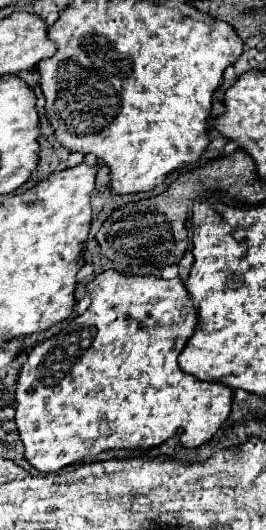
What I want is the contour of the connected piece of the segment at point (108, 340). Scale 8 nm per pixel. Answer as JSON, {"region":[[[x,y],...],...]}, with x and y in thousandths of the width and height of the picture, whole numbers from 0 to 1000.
{"region":[[[398,509],[398,513],[368,517],[338,536],[323,536],[323,551],[338,555],[338,566],[346,566],[338,581],[308,596],[286,596],[278,604],[263,604],[211,630],[211,649],[203,649],[203,638],[180,638],[165,645],[135,649],[105,664],[105,679],[75,698],[75,713],[60,725],[60,804],[75,815],[75,830],[90,838],[90,860],[113,872],[113,879],[128,879],[143,891],[218,891],[226,883],[301,872],[316,860],[376,857],[383,849],[421,849],[421,845],[496,849],[496,845],[594,842],[594,838],[624,834],[632,826],[647,826],[662,815],[677,819],[677,838],[707,842],[707,845],[737,845],[737,842],[782,834],[865,781],[872,732],[857,732],[835,721],[759,721],[759,717],[684,702],[662,683],[707,634],[722,634],[737,608],[744,608],[737,585],[722,577],[722,566],[707,558],[684,528],[677,525],[609,528],[609,525],[579,525],[579,521],[459,521],[429,509]]]}

